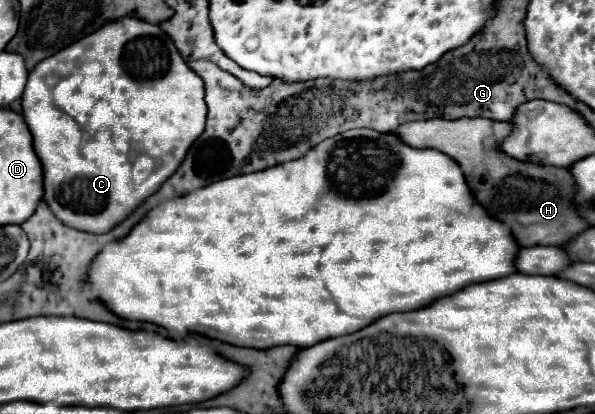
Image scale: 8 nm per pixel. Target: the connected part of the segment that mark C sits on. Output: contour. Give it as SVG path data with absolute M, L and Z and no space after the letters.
M122 18L120 22L112 22L104 26L102 30L86 36L84 40L60 50L58 54L42 60L36 64L36 68L28 74L28 84L22 96L22 116L32 132L32 144L34 152L40 158L42 170L44 170L44 202L52 210L52 214L64 222L70 228L82 230L82 232L94 232L94 234L104 234L110 232L116 224L120 224L124 218L128 218L148 196L152 196L172 172L182 164L188 148L194 144L194 140L204 132L204 122L206 122L206 102L204 102L204 82L200 76L196 76L188 64L182 60L178 54L176 46L172 40L154 24L148 24L138 18Z

